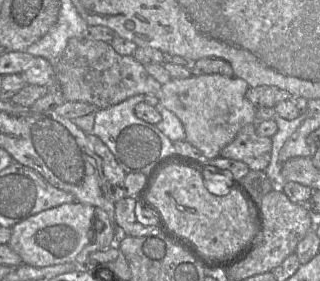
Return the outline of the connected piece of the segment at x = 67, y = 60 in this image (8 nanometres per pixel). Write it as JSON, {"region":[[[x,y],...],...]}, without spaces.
{"region":[[[71,38],[62,54],[54,64],[55,80],[62,90],[66,101],[82,101],[104,109],[123,102],[136,95],[154,95],[158,98],[161,84],[144,68],[143,64],[131,55],[118,54],[109,43],[86,38]]]}

